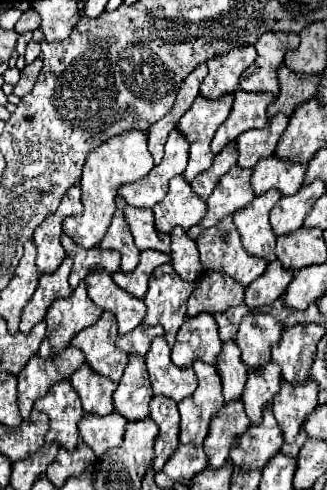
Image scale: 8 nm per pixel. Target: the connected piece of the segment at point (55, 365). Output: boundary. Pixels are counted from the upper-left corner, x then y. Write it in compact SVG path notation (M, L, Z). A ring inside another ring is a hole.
M69 345L55 357L43 359L39 355L33 355L33 359L23 367L23 371L17 377L17 403L21 417L27 419L35 399L43 397L57 381L69 379L71 373L75 373L83 363L83 353L73 345Z

